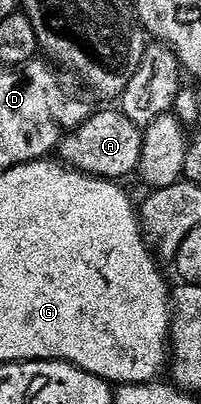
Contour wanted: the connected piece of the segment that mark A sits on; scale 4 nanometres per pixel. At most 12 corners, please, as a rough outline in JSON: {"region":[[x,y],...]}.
{"region":[[122,109],[88,113],[57,154],[73,170],[123,180],[142,129]]}

